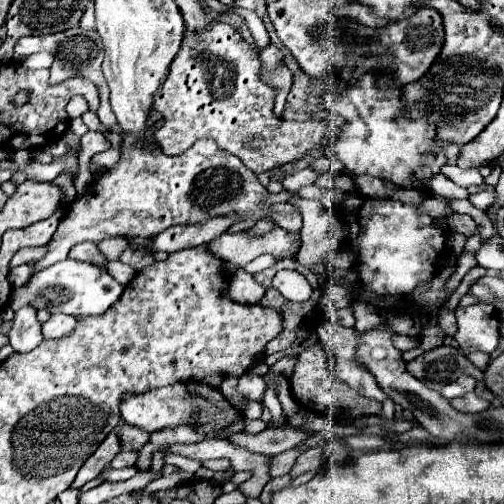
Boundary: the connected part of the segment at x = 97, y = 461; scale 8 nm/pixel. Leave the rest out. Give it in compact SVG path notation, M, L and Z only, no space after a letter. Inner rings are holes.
M110 432L106 436L106 440L98 446L98 450L82 464L78 476L74 478L74 482L70 484L70 488L80 488L84 486L86 482L94 480L106 466L110 466L110 462L114 460L114 456L120 452L118 448L118 436L114 432Z

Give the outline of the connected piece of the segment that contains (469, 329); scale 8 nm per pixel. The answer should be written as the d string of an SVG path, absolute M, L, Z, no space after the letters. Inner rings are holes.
M474 304L474 308L456 308L456 342L464 350L464 354L470 352L494 352L500 344L500 320L498 312L490 304Z

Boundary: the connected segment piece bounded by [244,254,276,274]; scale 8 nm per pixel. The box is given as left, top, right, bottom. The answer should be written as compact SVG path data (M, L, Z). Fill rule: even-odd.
M264 254L264 256L256 258L254 262L246 264L246 268L244 268L244 270L246 270L246 272L250 272L250 274L256 274L256 272L262 272L262 270L270 268L274 262L276 262L276 258L270 258L270 254Z

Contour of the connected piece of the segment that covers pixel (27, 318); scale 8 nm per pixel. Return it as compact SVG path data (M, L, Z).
M22 306L16 312L12 328L8 332L8 340L16 352L30 352L44 340L34 306Z

